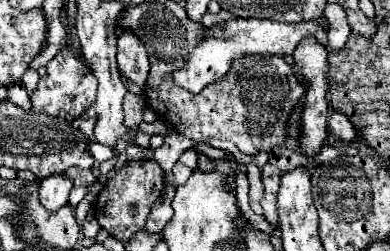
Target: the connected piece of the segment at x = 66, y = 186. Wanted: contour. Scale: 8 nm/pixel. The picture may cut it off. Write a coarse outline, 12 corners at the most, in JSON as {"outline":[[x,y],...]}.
{"outline":[[64,174],[40,180],[40,204],[54,212],[68,204],[72,180]]}

